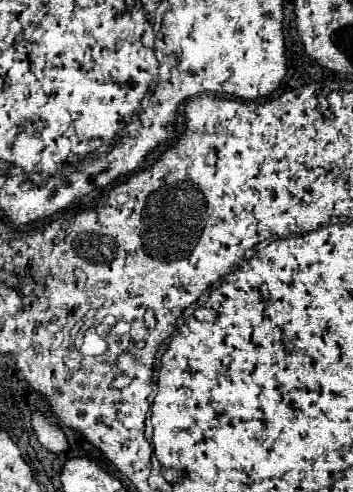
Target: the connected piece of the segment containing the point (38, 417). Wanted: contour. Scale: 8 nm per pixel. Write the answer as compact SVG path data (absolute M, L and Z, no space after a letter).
M38 412L32 414L32 426L34 426L34 432L36 432L40 444L42 444L44 448L48 448L52 454L56 454L58 460L61 460L58 456L68 454L70 444L68 444L68 440L66 440L66 436L64 436L64 432L62 432L60 426L52 424L50 420L46 420L46 418L44 418L42 414L38 414Z

